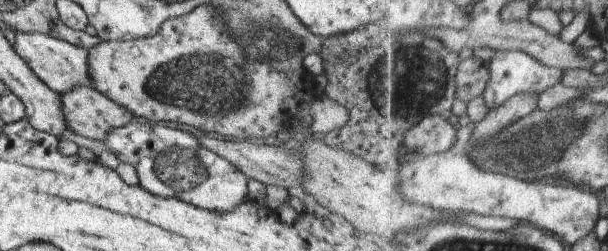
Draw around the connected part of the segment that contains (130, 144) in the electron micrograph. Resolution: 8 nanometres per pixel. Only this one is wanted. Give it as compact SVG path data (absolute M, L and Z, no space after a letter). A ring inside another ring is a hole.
M129 122L120 128L112 129L103 141L121 163L128 163L135 169L138 185L147 193L162 198L177 198L182 202L209 211L230 212L247 198L247 178L232 163L216 153L204 148L191 134L151 123Z

